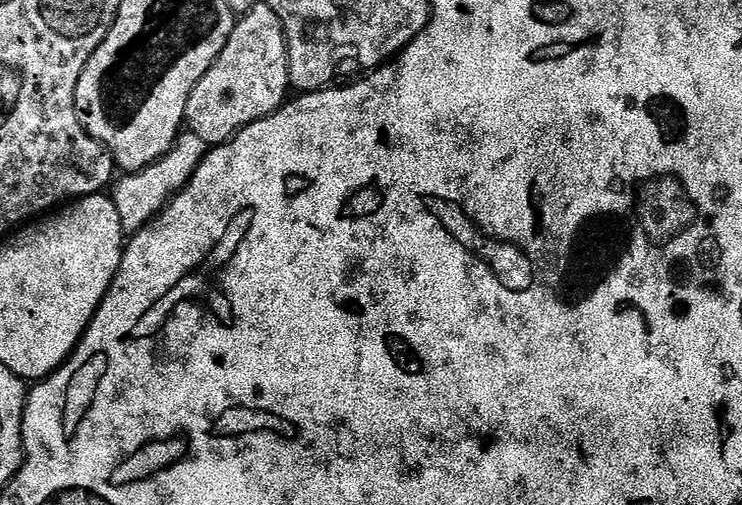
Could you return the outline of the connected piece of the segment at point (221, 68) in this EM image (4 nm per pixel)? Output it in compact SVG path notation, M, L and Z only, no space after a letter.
M257 2L252 9L237 19L222 54L218 54L214 66L206 70L202 82L194 86L194 94L190 94L190 102L186 102L184 118L187 131L198 134L198 138L202 138L202 142L206 142L209 146L224 144L246 126L266 118L272 112L277 112L281 104L285 103L289 95L287 92L290 92L290 81L288 79L288 43L284 37L284 27L278 14L270 10L268 3Z

